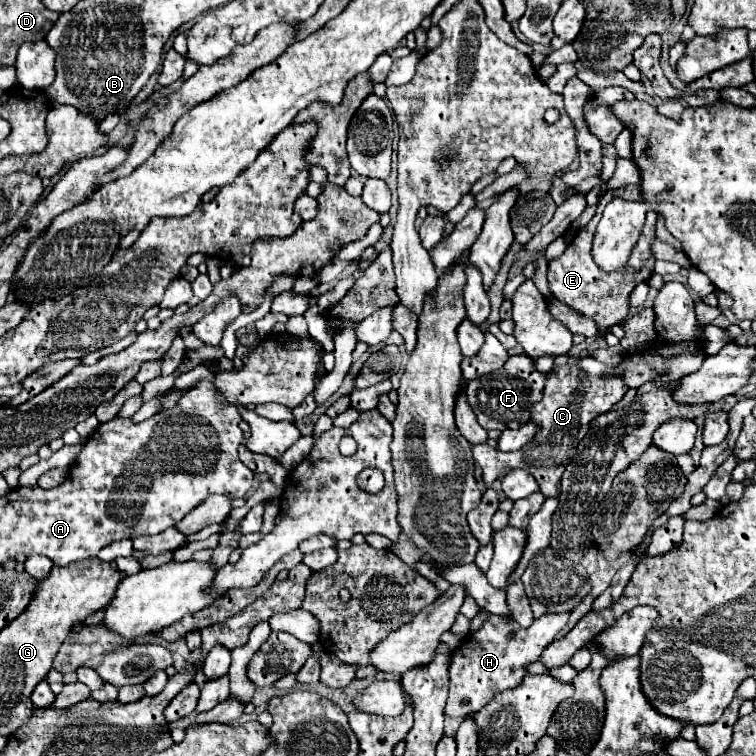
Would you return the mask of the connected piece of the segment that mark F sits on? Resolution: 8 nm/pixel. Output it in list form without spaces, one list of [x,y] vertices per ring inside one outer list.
[[[527,354],[511,356],[503,368],[495,370],[495,374],[485,374],[481,378],[469,380],[467,382],[467,398],[471,408],[475,410],[479,424],[485,430],[499,430],[503,432],[505,428],[519,428],[531,420],[531,406],[543,396],[543,386],[545,386],[547,374],[535,370],[535,364]]]

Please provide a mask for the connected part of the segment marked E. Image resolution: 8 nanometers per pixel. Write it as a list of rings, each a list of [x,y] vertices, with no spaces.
[[[608,190],[599,198],[597,204],[597,214],[593,216],[593,220],[589,220],[589,224],[585,228],[579,228],[571,242],[567,244],[565,252],[557,258],[549,262],[549,274],[547,274],[547,282],[549,282],[549,290],[551,294],[567,304],[569,308],[573,308],[577,314],[587,316],[591,320],[595,320],[597,328],[599,328],[599,336],[603,336],[607,332],[607,328],[611,328],[613,324],[621,324],[627,314],[629,314],[629,294],[639,282],[649,280],[649,276],[653,274],[653,266],[655,266],[655,254],[651,250],[653,240],[655,238],[655,225],[657,224],[657,214],[653,210],[647,212],[647,220],[643,226],[643,234],[640,235],[639,242],[631,254],[631,262],[627,264],[627,268],[623,272],[615,272],[615,274],[605,274],[603,270],[597,268],[597,264],[591,258],[591,242],[593,242],[593,232],[595,226],[601,218],[605,206],[612,200],[615,193]]]

